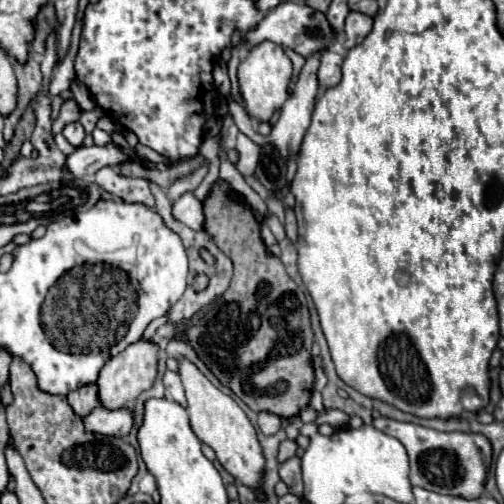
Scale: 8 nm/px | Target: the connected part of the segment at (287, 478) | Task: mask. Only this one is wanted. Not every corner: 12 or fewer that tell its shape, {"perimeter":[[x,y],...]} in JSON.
{"perimeter":[[291,457],[281,463],[281,479],[289,491],[303,495],[301,459]]}

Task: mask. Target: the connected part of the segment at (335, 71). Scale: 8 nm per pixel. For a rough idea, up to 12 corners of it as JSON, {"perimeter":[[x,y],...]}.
{"perimeter":[[335,51],[321,55],[317,71],[319,95],[341,81],[343,57]]}

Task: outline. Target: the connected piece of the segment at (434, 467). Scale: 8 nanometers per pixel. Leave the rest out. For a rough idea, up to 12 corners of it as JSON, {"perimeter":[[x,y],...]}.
{"perimeter":[[385,417],[413,487],[475,499],[493,457],[485,435]]}

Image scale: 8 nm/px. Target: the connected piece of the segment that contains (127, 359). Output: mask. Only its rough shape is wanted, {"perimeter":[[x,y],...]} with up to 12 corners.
{"perimeter":[[135,341],[101,369],[101,405],[119,409],[155,383],[159,347]]}

